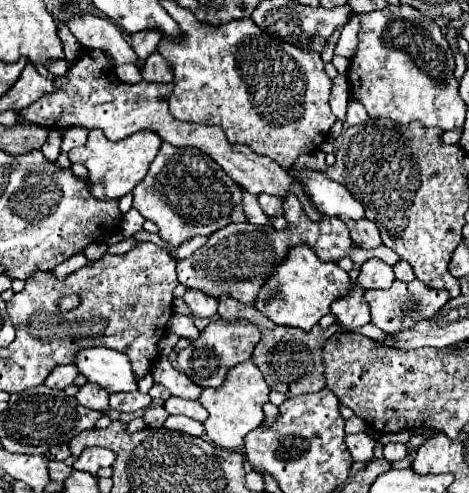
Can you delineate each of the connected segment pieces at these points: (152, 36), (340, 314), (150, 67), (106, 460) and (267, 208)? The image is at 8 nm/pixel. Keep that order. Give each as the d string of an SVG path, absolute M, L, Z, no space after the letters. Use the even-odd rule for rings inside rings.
M135 33L131 35L133 39L133 51L137 53L139 61L145 61L159 45L161 33Z
M355 283L353 295L331 305L331 313L335 315L335 325L339 325L339 333L357 331L369 323L369 307L365 305L365 301L361 301L361 293L363 289Z
M153 53L141 67L141 75L145 81L157 81L157 83L171 83L173 81L173 73L169 69L169 65L165 63L163 57L159 57L159 53Z
M87 447L87 449L83 449L83 453L73 463L73 469L97 475L97 471L101 467L109 467L109 465L113 465L113 461L115 461L113 451L109 451L105 447Z
M259 193L257 199L259 199L259 205L261 205L265 215L283 215L283 207L281 207L283 201L281 201L281 197Z

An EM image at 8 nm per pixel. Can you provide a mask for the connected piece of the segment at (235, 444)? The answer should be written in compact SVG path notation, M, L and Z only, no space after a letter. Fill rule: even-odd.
M245 361L243 365L233 367L229 371L229 377L225 379L225 385L217 389L203 389L199 403L209 411L209 417L205 421L207 437L217 447L239 449L243 445L243 437L263 423L261 407L269 401L269 391L269 385L265 385L265 379L261 377L261 371L255 367L253 361Z

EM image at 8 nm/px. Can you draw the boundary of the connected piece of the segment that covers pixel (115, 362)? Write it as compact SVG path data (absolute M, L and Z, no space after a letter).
M105 347L81 349L75 361L79 373L83 373L91 383L101 385L107 393L137 391L137 375L125 353L111 351Z

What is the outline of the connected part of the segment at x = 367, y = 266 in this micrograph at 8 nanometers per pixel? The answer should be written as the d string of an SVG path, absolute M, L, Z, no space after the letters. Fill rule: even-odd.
M369 259L367 263L363 263L357 277L357 283L363 289L389 289L393 281L395 275L391 265L383 263L381 259Z

